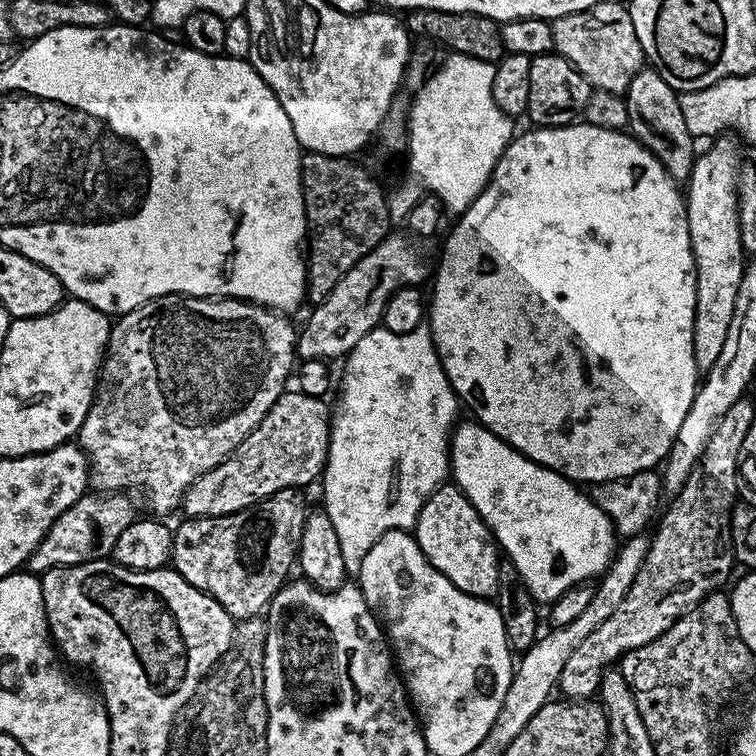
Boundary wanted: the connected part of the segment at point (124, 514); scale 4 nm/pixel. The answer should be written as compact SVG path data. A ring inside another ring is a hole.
M85 494L63 514L58 514L54 526L46 530L42 542L30 554L27 571L43 574L55 568L69 568L75 564L85 564L91 560L111 557L118 534L126 530L137 519L138 512L132 509L129 497L124 494Z

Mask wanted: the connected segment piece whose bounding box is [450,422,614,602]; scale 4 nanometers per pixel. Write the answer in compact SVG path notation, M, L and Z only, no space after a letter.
M471 422L472 424L457 423L452 429L450 437L450 476L457 488L463 492L465 498L474 506L474 510L484 519L484 525L488 527L492 533L493 540L502 549L503 555L515 566L517 573L520 575L520 581L528 589L529 594L534 601L551 602L557 600L564 592L568 592L576 585L591 581L593 578L599 578L604 575L604 571L611 564L614 555L614 543L612 544L612 536L614 537L614 529L612 527L611 518L601 510L597 504L592 501L591 495L587 491L579 492L577 485L568 477L558 474L554 470L550 470L546 466L542 466L538 462L534 462L529 456L524 456L517 448L512 448L502 438L495 436L490 429L485 428L479 422Z

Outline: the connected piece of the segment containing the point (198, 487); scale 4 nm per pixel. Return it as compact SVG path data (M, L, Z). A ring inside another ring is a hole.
M299 390L285 391L283 396L274 402L274 406L262 418L260 425L252 431L239 446L224 459L214 470L202 474L186 490L182 501L183 515L188 518L198 516L225 516L235 512L247 512L253 506L287 488L303 489L312 479L323 473L328 463L328 437L330 435L330 408L319 396L311 396Z

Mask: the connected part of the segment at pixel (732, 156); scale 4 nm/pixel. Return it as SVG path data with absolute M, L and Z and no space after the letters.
M721 134L711 141L708 149L701 151L692 167L692 175L686 181L686 207L692 253L696 259L696 317L694 318L694 358L697 369L706 370L718 362L726 334L730 330L730 318L734 318L735 299L739 283L742 282L746 267L746 253L738 234L738 210L736 209L736 167L739 154L731 135Z

